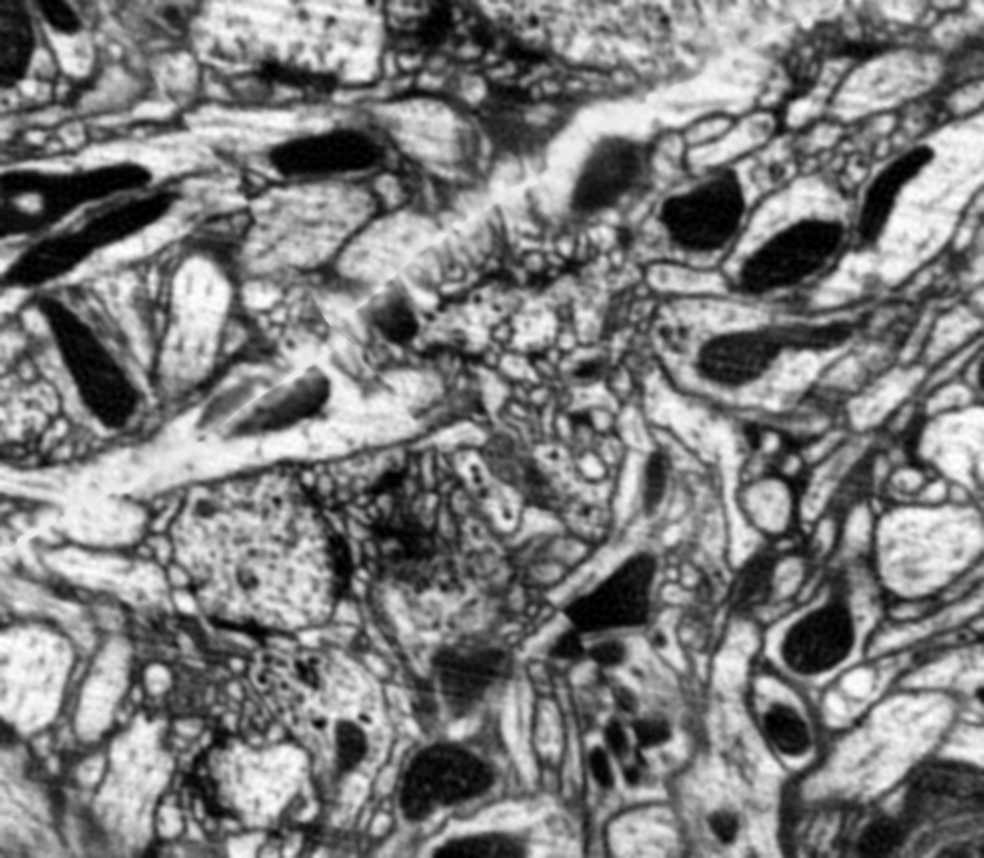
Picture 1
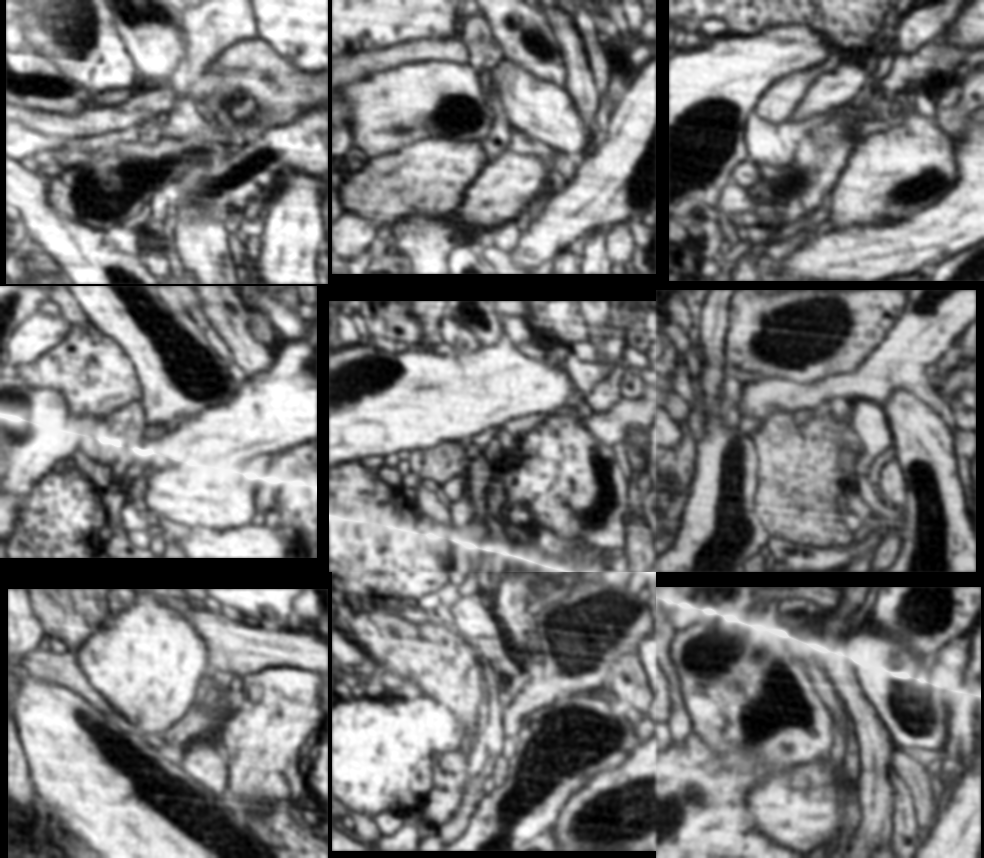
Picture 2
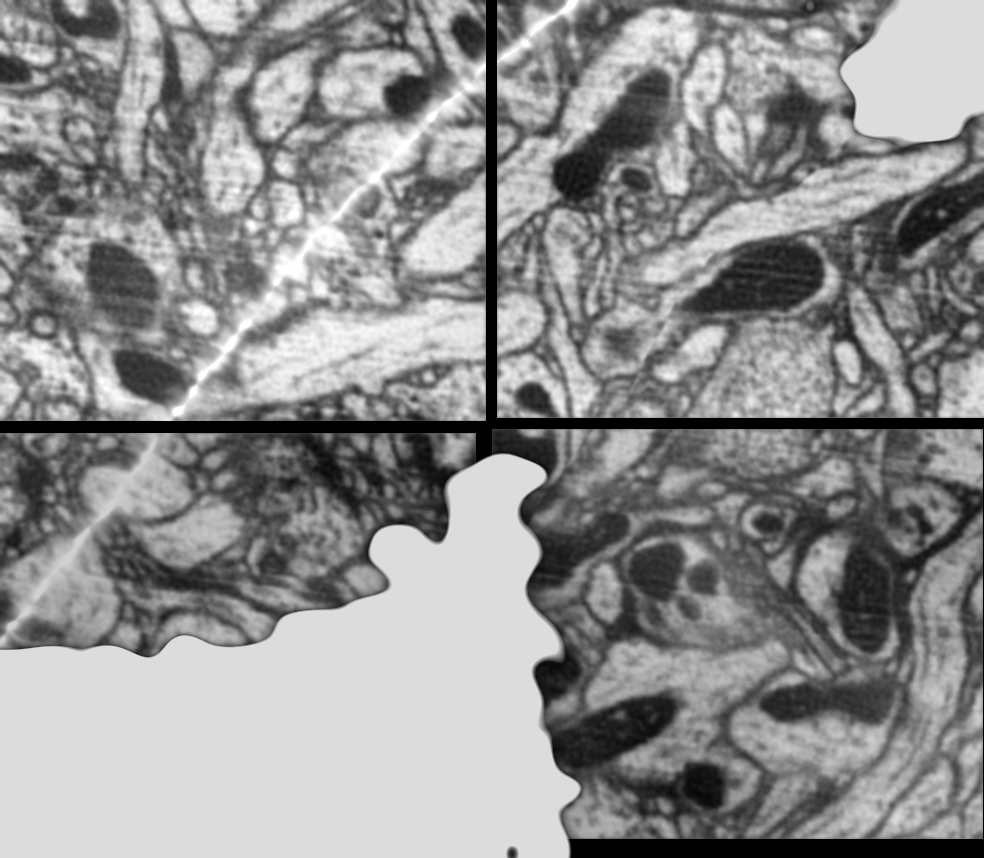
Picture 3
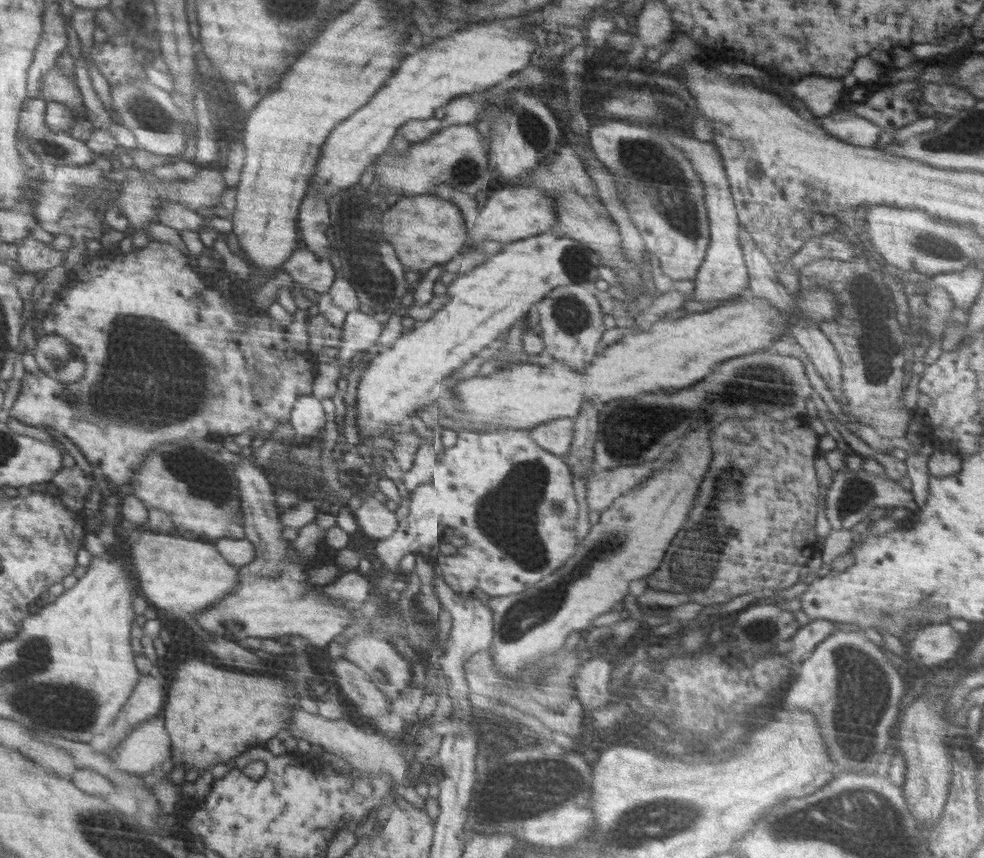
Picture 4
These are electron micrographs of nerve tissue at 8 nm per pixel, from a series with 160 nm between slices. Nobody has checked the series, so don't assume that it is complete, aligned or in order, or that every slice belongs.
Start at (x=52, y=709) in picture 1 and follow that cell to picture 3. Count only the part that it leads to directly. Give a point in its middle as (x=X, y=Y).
(x=51, y=595)

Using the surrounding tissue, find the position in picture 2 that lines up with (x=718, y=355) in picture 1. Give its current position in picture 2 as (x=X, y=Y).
(x=792, y=324)

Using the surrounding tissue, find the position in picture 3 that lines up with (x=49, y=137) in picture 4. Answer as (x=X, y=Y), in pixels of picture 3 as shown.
(x=15, y=63)

